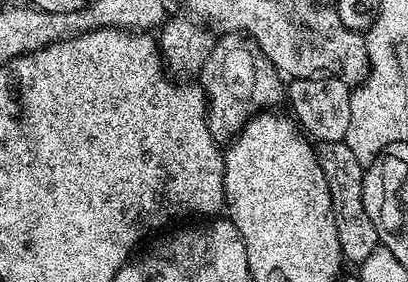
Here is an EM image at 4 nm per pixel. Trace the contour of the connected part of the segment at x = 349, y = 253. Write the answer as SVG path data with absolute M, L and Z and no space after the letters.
M346 141L320 142L316 149L324 180L328 180L328 196L332 196L332 216L336 220L336 236L340 236L340 252L347 263L361 264L380 244L376 228L364 208L364 163L356 160Z

